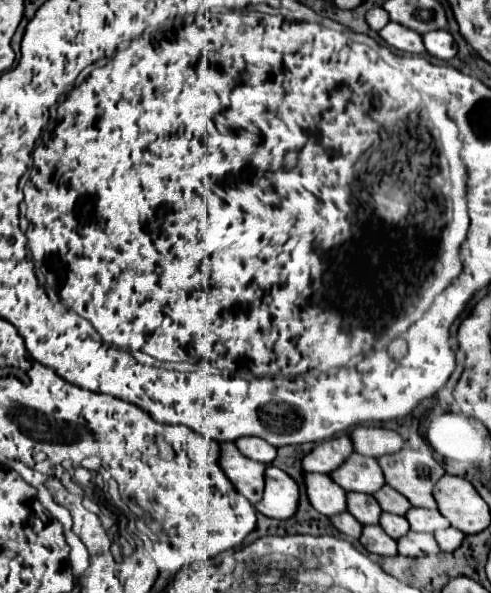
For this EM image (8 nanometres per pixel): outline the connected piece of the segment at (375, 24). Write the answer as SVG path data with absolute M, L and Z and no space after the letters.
M371 8L365 18L367 18L367 24L371 26L371 30L375 30L375 32L379 32L389 22L389 14L383 8Z

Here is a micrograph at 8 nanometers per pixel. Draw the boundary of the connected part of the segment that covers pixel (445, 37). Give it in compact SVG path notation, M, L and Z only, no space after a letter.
M433 30L433 32L423 36L423 42L425 42L427 52L435 58L449 60L457 54L457 44L455 44L449 30Z

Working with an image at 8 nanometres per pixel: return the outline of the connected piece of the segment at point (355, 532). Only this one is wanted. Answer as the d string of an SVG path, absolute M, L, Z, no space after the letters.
M341 512L337 516L331 518L333 526L341 532L341 534L347 534L351 538L359 538L361 536L361 530L363 530L363 524L349 512Z

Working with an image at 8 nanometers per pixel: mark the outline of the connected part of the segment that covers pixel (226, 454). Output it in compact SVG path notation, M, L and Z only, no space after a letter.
M223 442L221 444L221 458L219 458L221 468L225 470L227 478L233 482L237 492L245 494L249 502L257 504L263 498L265 490L265 470L269 464L263 462L253 462L251 458L245 458L239 454L237 446L233 442Z

